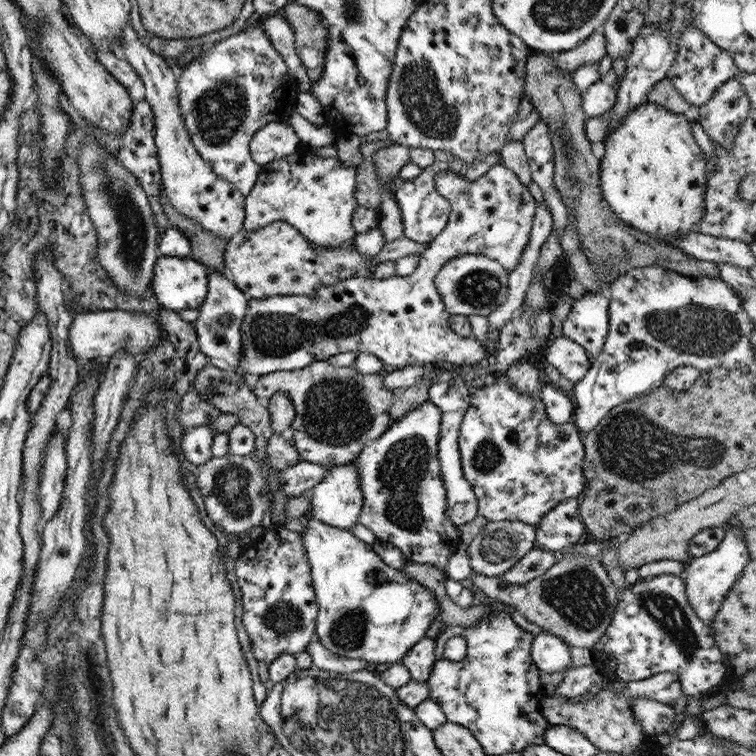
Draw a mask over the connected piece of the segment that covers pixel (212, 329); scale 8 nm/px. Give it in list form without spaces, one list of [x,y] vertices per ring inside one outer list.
[[[207,268],[207,296],[199,305],[199,315],[193,322],[197,336],[200,354],[209,359],[222,360],[242,378],[239,373],[239,362],[242,360],[243,350],[240,327],[246,312],[246,300],[242,292],[232,283],[228,275]]]

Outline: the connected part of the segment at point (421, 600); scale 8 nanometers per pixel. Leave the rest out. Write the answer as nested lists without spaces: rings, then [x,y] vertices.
[[[306,512],[305,529],[299,531],[306,557],[311,568],[311,582],[317,604],[314,620],[314,638],[330,653],[359,658],[369,662],[375,670],[399,663],[403,654],[420,638],[430,634],[431,625],[439,616],[438,601],[429,589],[407,577],[401,571],[389,568],[371,547],[348,530],[323,524]]]

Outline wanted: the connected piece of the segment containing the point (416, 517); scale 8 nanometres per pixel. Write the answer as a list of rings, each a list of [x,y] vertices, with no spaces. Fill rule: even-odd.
[[[426,400],[390,422],[385,432],[368,442],[353,462],[356,462],[357,481],[363,496],[358,522],[373,532],[377,540],[393,544],[399,549],[403,558],[411,560],[412,563],[437,566],[445,573],[447,558],[460,545],[460,540],[457,526],[445,516],[446,494],[436,456],[440,422],[439,408],[433,402]]]

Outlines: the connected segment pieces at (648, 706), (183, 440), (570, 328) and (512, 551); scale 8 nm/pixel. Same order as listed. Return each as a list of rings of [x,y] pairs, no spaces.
[[[635,698],[631,702],[631,711],[649,737],[667,732],[667,729],[679,722],[679,717],[671,706],[649,698]]]
[[[199,425],[184,429],[179,438],[179,448],[183,456],[194,465],[207,463],[210,456],[213,430],[207,425]]]
[[[585,290],[585,293],[573,301],[565,321],[560,325],[564,338],[573,340],[581,346],[585,353],[593,358],[602,350],[608,332],[608,297],[607,294],[595,293]]]
[[[518,520],[489,521],[466,547],[471,573],[499,577],[509,567],[513,566],[519,558],[525,556],[531,548],[534,548],[535,542],[535,528],[525,524],[525,522]]]

